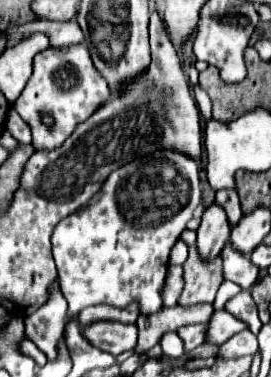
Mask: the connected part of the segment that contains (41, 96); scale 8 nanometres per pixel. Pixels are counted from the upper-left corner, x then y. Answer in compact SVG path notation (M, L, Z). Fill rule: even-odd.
M84 43L74 45L74 47L64 47L64 49L40 51L34 57L32 67L34 67L34 71L16 101L16 111L32 129L34 149L48 151L48 149L60 147L74 133L76 125L86 121L102 103L106 103L106 99L110 97L110 89L108 89L108 83L104 81L104 77L100 77L100 73L96 73L96 67L92 65L88 47ZM42 109L46 109L56 119L56 129L48 129L38 119Z

